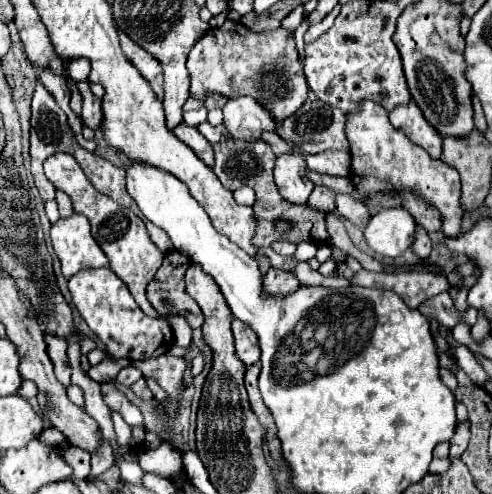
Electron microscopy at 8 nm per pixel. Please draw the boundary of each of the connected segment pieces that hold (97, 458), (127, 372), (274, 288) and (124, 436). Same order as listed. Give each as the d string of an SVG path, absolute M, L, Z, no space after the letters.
M102 440L98 451L91 455L91 476L104 473L114 463L114 454L108 441Z
M126 366L126 368L122 368L122 370L118 372L116 380L118 380L118 384L122 384L122 386L130 388L130 386L140 378L140 376L142 376L142 374L140 374L140 370L136 370L134 366Z
M270 268L264 276L264 290L268 290L268 294L288 294L298 286L300 286L298 278L288 270Z
M112 412L112 422L114 422L114 426L116 426L116 438L118 438L118 442L126 448L126 446L130 446L130 440L132 440L132 430L130 430L130 426L122 420L122 416L118 414L118 412Z

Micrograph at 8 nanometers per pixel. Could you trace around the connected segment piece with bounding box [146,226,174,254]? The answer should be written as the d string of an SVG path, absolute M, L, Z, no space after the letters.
M146 226L148 228L148 234L150 234L150 238L154 240L154 244L166 254L168 250L172 250L174 246L172 246L172 242L170 242L170 238L168 238L168 234L162 230L162 228L158 228L158 226Z

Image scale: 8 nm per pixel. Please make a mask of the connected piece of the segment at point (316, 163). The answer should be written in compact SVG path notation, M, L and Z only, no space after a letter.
M320 152L316 156L306 156L308 170L314 170L318 174L330 174L340 176L340 166L350 166L350 152Z

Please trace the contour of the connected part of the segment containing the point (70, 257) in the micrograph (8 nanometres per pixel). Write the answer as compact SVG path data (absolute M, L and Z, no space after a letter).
M72 214L60 218L50 230L52 246L62 264L62 274L66 278L74 276L82 268L102 268L108 266L108 258L90 234L90 222L82 214Z

